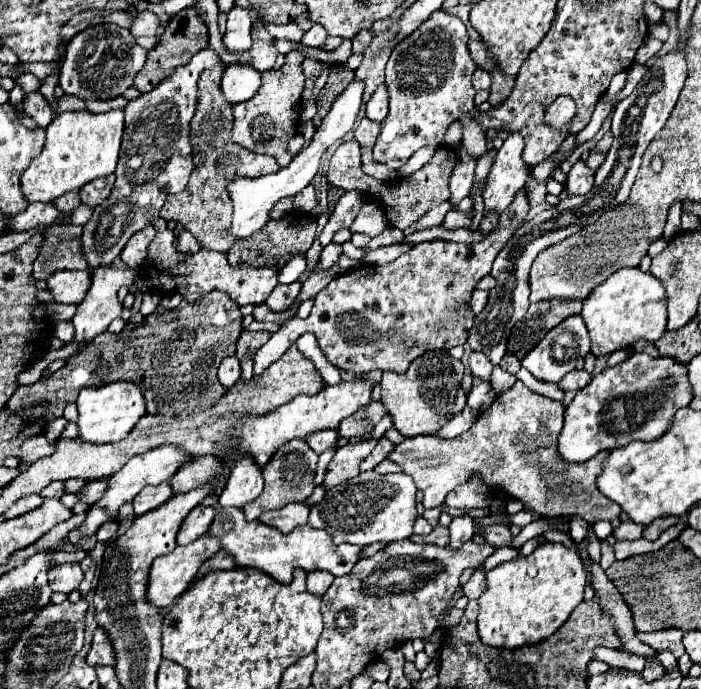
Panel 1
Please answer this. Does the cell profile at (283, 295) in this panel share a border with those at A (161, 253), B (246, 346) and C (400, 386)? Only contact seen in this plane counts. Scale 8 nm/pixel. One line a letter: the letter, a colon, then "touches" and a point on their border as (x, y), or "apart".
A: touches (270, 292)
B: apart
C: apart

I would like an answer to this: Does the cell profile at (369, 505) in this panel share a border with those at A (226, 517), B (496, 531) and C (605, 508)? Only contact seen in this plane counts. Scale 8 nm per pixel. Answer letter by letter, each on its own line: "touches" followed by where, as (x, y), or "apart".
A: touches (331, 537)
B: apart
C: touches (411, 478)

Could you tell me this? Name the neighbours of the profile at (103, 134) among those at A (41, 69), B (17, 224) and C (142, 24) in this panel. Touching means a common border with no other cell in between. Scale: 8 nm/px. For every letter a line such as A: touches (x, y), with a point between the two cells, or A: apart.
A: apart
B: touches (40, 201)
C: apart

